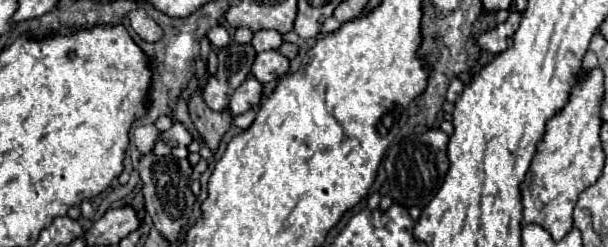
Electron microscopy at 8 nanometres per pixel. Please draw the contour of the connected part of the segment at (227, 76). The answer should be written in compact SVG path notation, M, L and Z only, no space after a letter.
M230 41L226 47L222 47L222 49L218 51L218 71L206 81L204 91L202 91L204 101L206 101L206 105L208 105L210 109L214 109L214 111L224 111L224 109L228 107L232 93L234 93L234 91L238 89L238 85L250 75L250 69L252 69L252 65L254 65L254 59L256 59L256 49L254 49L250 43L240 45L240 43L236 43L236 41Z

